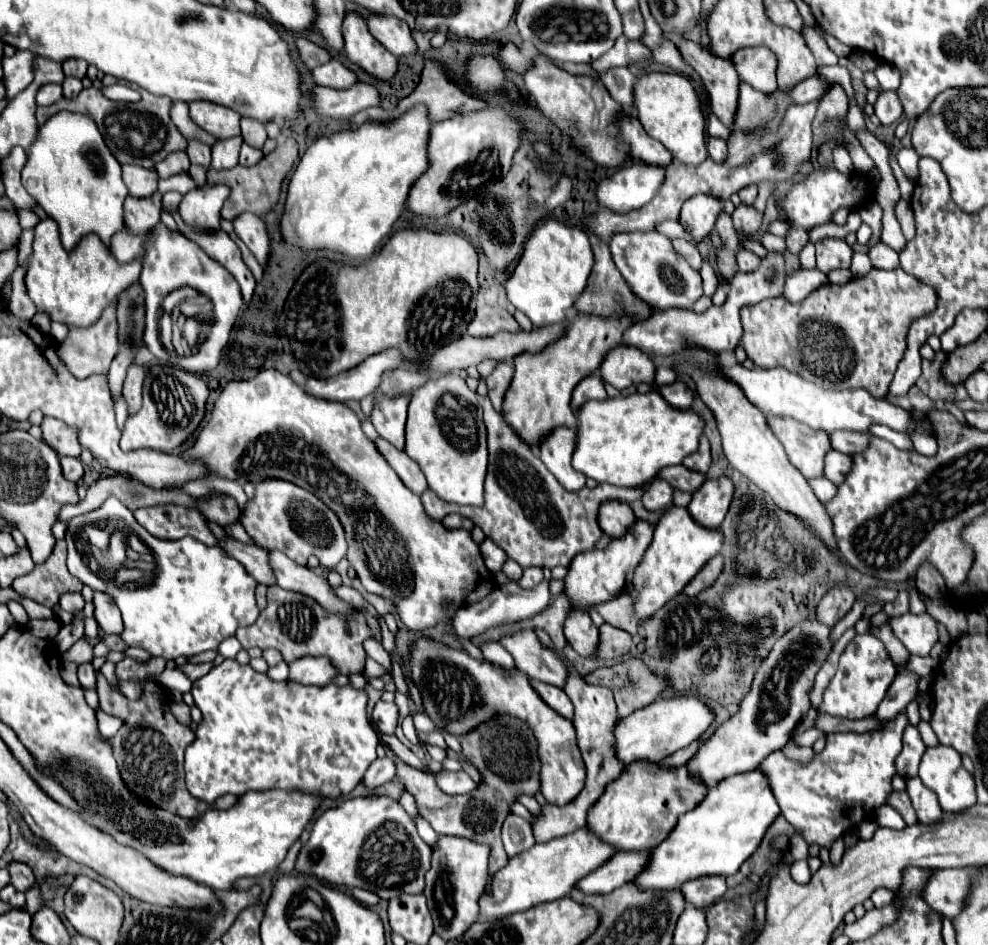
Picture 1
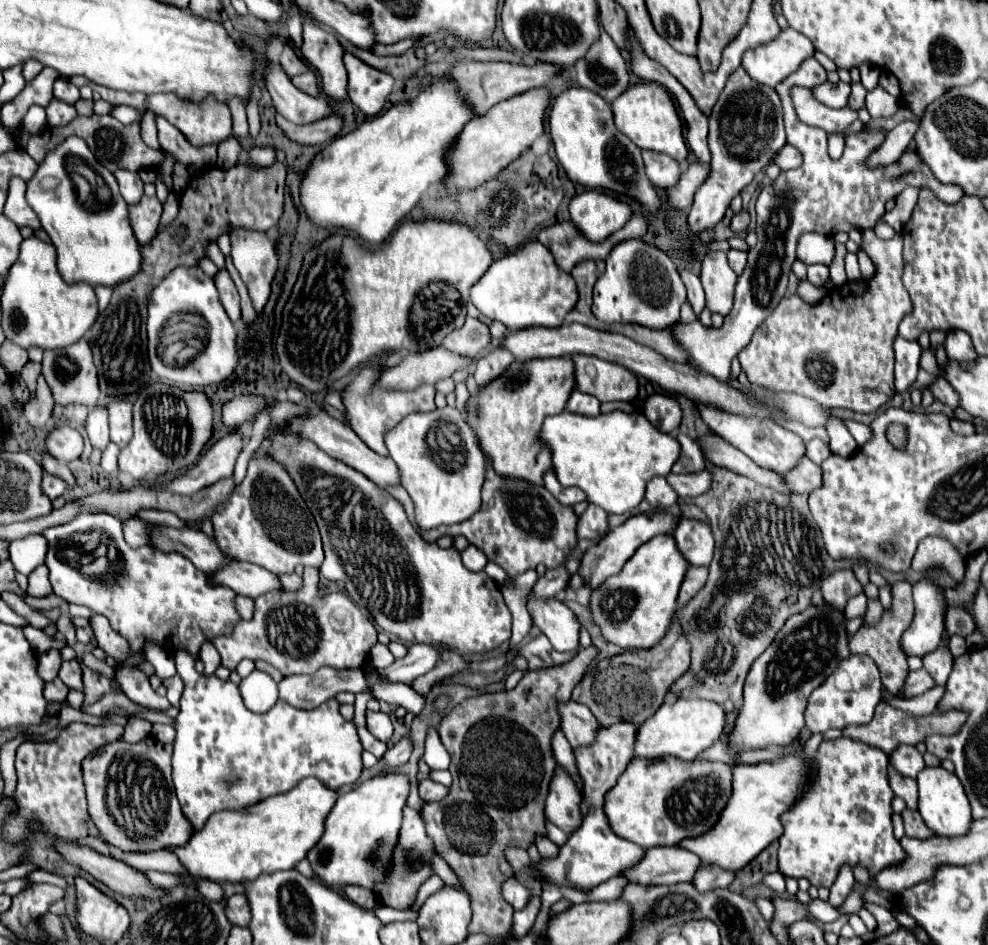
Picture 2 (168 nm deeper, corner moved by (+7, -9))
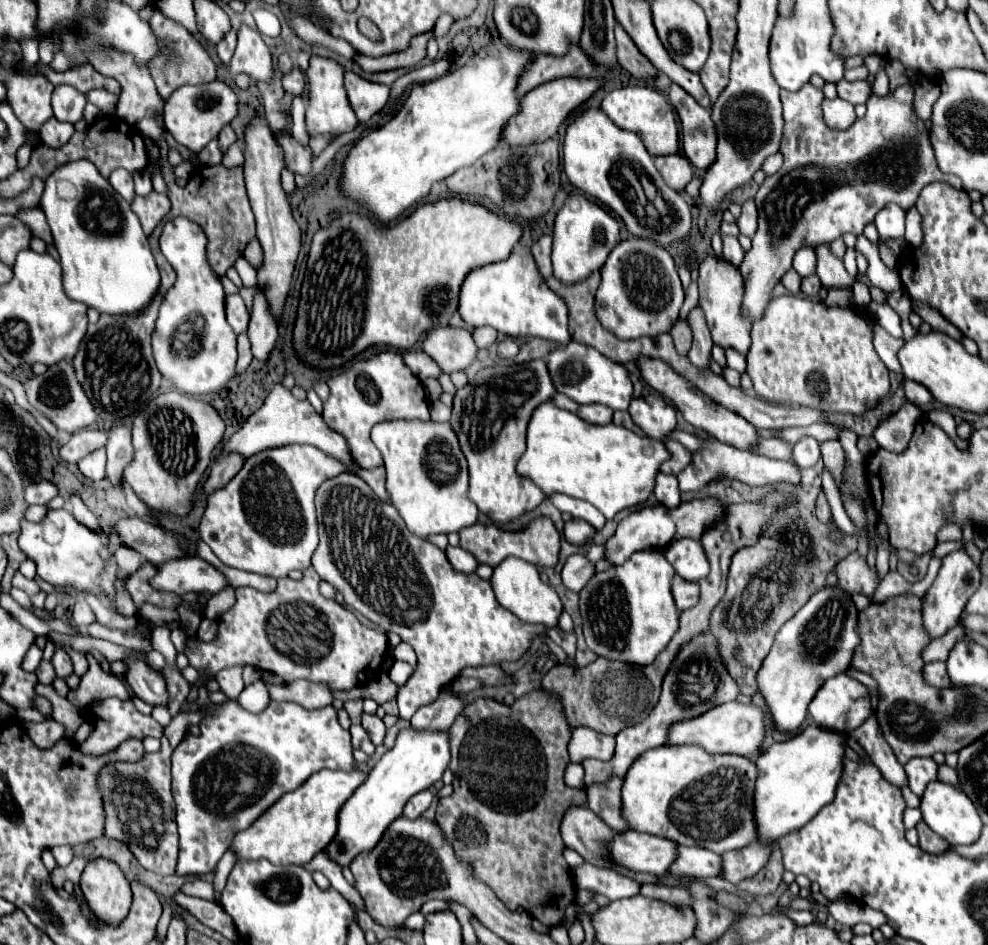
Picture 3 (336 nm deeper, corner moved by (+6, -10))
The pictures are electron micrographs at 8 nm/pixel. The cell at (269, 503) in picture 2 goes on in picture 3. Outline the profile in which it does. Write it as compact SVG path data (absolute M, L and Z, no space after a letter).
M281 446L263 450L245 460L237 476L221 490L207 498L207 508L199 524L199 536L209 544L215 556L229 568L257 572L273 578L285 578L291 570L305 570L311 566L311 556L319 544L317 538L317 516L313 494L321 480L333 478L347 468L335 458L323 454L313 446Z

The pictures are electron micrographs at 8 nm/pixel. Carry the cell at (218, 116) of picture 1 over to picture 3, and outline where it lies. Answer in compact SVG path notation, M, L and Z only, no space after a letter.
M209 82L201 86L181 86L165 100L165 128L173 138L193 152L207 146L223 126L237 116L237 96L225 82Z

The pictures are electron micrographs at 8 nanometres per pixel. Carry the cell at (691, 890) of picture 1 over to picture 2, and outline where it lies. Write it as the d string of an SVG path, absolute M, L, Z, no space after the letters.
M702 865L692 883L696 885L698 891L708 891L708 889L718 889L718 887L728 887L734 881L734 877L736 877L734 871L722 869L718 865Z

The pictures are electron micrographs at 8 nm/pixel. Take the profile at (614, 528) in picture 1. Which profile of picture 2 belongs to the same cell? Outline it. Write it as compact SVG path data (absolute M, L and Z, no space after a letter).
M588 505L588 509L578 519L578 539L600 539L608 531L608 515L596 505Z

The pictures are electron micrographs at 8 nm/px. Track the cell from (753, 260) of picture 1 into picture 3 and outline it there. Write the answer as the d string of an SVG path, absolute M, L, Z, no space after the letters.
M723 236L723 258L727 262L731 262L733 266L739 266L743 262L743 256L745 256L745 252L743 252L741 244L737 242L737 238Z

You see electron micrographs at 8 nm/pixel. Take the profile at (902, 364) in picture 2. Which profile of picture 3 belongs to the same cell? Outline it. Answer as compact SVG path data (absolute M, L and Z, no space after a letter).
M875 326L875 338L873 338L873 344L875 344L875 350L879 354L879 358L885 362L885 366L891 370L891 372L897 372L901 370L901 364L899 364L899 358L897 358L897 352L905 346L905 340L903 338L891 338L881 326Z

